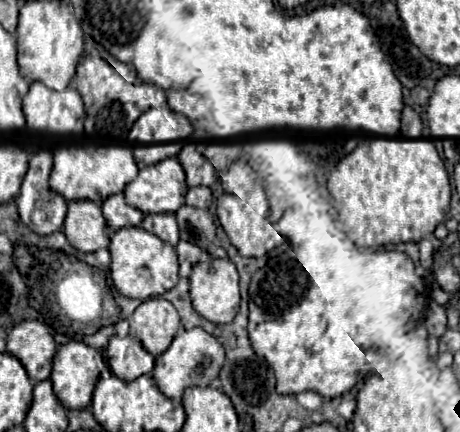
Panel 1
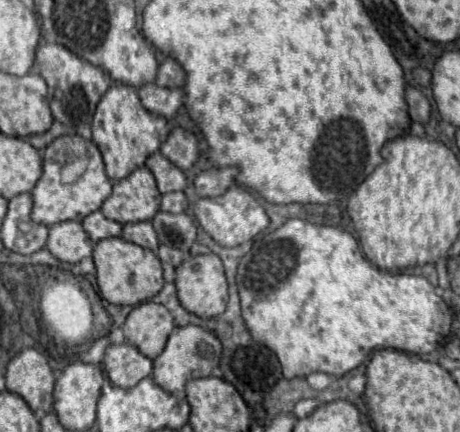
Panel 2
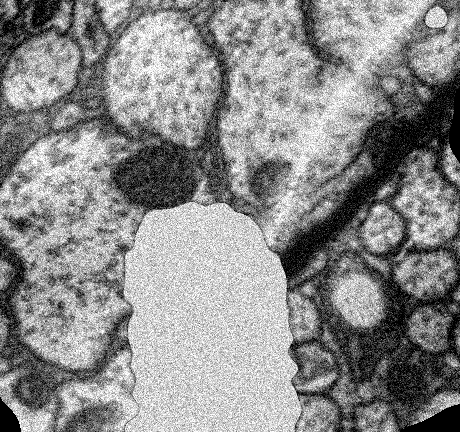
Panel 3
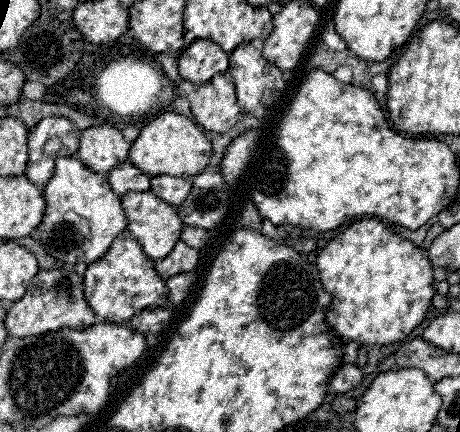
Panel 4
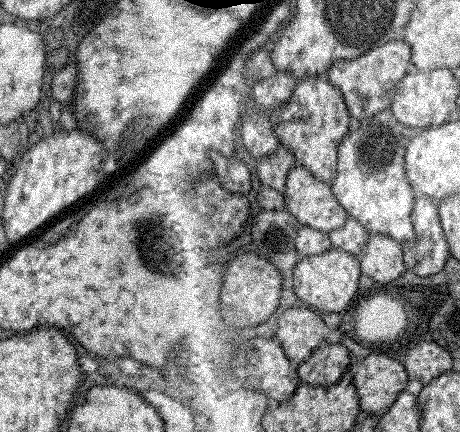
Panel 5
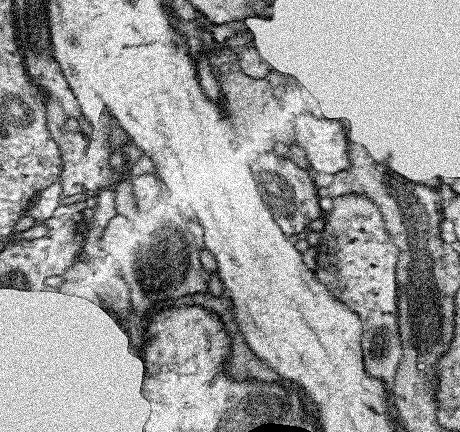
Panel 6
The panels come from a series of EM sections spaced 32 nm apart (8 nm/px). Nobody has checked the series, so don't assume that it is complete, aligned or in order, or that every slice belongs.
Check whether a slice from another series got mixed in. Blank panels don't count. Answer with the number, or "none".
6

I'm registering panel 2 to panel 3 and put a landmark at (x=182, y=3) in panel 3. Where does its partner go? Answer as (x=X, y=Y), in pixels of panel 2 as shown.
(x=450, y=259)

